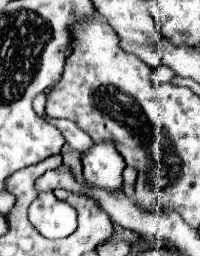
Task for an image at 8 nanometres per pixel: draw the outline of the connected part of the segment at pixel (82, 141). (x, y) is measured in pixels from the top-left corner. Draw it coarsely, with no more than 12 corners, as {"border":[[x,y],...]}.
{"border":[[56,119],[52,123],[62,131],[66,143],[78,153],[92,145],[74,121]]}

